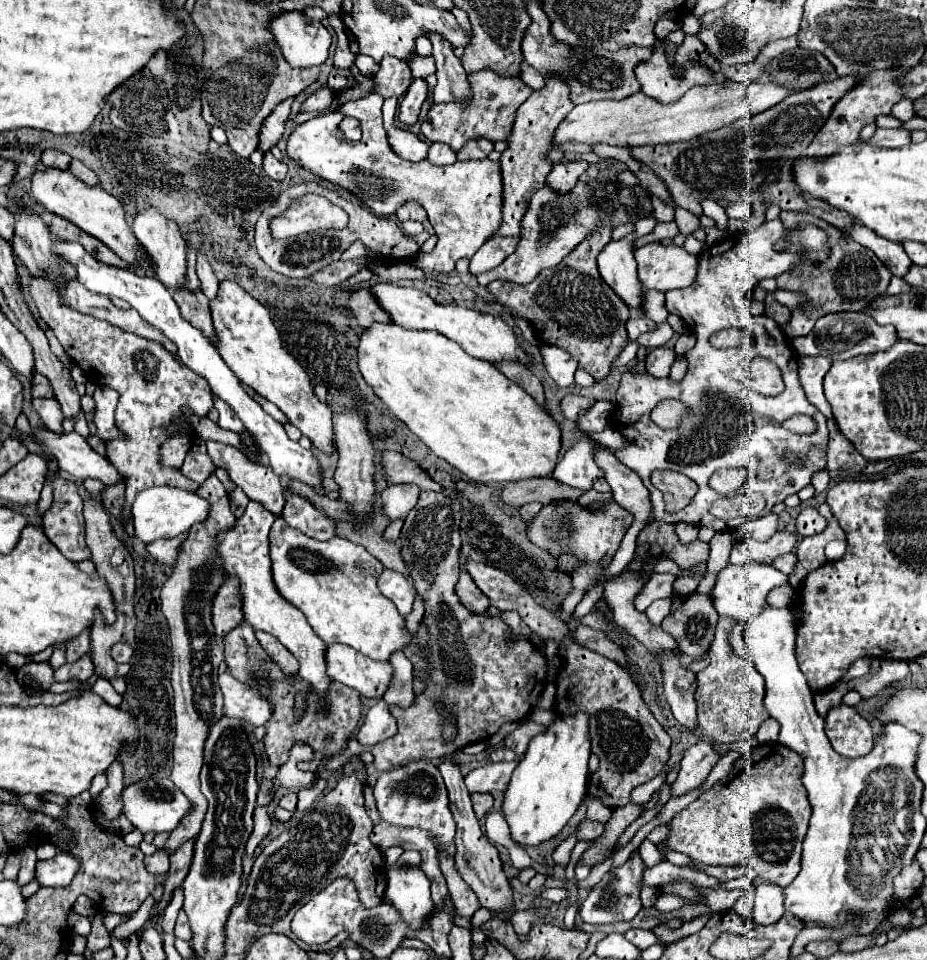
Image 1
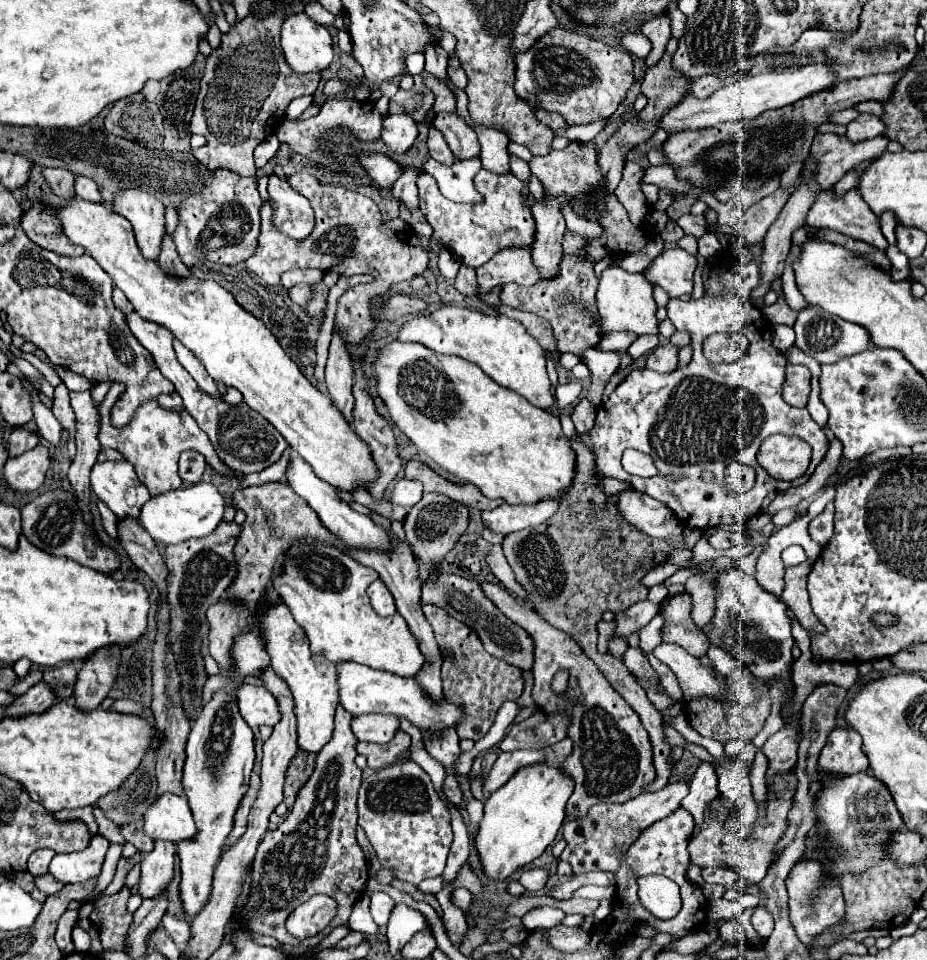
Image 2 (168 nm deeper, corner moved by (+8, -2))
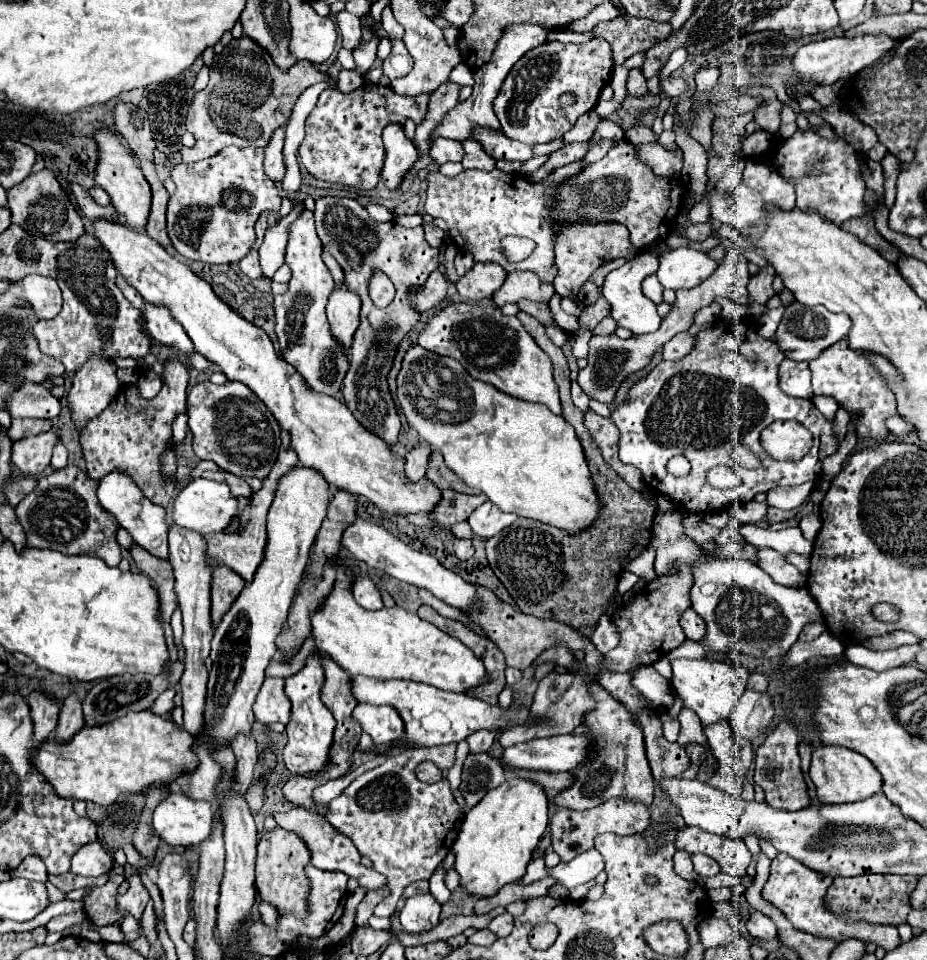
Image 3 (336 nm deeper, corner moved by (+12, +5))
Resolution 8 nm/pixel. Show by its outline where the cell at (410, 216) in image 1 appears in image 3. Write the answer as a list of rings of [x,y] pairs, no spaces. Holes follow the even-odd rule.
[[[445,82],[441,88],[437,88],[437,92],[433,92],[429,96],[429,106],[427,106],[427,114],[425,118],[419,122],[417,130],[415,130],[415,138],[413,144],[417,148],[417,152],[423,156],[429,152],[429,140],[431,140],[431,132],[439,126],[439,120],[443,120],[447,116],[447,112],[453,108],[453,104],[457,104],[457,96],[459,96],[461,86],[453,84],[453,82]]]

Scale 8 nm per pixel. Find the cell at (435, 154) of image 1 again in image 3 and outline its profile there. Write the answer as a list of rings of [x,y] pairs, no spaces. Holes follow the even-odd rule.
[[[437,136],[431,144],[431,152],[429,156],[437,162],[437,164],[445,164],[445,162],[461,162],[463,158],[463,148],[457,140],[449,140],[449,138],[441,138]]]

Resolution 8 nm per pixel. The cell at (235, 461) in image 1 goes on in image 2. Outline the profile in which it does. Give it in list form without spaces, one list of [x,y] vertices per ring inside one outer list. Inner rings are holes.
[[[113,383],[109,393],[105,395],[103,403],[99,405],[99,413],[101,413],[99,443],[103,447],[111,447],[111,449],[119,451],[123,455],[123,459],[135,467],[139,481],[149,489],[151,495],[161,495],[163,491],[177,490],[182,486],[183,481],[178,474],[178,461],[181,451],[185,451],[185,449],[199,451],[217,473],[227,475],[231,481],[239,479],[239,475],[235,471],[231,471],[229,467],[225,467],[219,461],[211,441],[197,427],[197,423],[193,421],[193,417],[185,409],[163,409],[157,401],[145,401],[145,403],[141,403],[141,407],[137,407],[137,413],[129,421],[129,427],[113,427],[111,409],[113,409],[113,403],[123,393],[125,393],[125,385]]]

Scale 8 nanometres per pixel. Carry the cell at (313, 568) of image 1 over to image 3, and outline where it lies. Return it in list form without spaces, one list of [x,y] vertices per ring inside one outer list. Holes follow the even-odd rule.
[[[335,564],[335,572],[337,572],[337,580],[329,596],[325,596],[325,602],[311,616],[311,636],[315,640],[315,646],[321,652],[325,652],[331,660],[335,660],[341,668],[345,668],[351,676],[363,674],[363,676],[373,676],[379,680],[403,678],[403,680],[425,682],[425,684],[437,686],[441,690],[451,690],[451,692],[465,692],[467,688],[473,688],[485,682],[487,674],[485,674],[483,662],[463,642],[457,642],[453,636],[439,630],[435,624],[425,622],[415,612],[407,612],[399,606],[383,608],[375,612],[361,608],[355,602],[353,590],[351,590],[353,580],[355,580],[355,570],[351,566]]]

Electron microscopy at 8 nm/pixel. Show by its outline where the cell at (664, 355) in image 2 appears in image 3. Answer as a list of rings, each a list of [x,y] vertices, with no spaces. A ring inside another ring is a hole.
[[[681,332],[663,344],[663,360],[681,360],[693,348],[693,336]]]

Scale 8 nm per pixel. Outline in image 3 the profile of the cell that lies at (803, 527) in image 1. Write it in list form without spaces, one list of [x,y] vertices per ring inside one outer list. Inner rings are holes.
[[[789,552],[789,554],[785,554],[785,560],[787,560],[789,564],[793,564],[801,574],[807,574],[807,570],[809,570],[809,556]]]

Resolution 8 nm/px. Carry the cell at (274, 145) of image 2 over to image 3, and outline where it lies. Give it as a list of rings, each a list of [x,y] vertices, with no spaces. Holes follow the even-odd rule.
[[[229,146],[217,156],[195,164],[177,164],[171,170],[175,194],[167,206],[167,232],[175,250],[209,264],[239,262],[249,254],[257,236],[255,222],[265,210],[279,210],[281,196],[263,170],[265,148]]]

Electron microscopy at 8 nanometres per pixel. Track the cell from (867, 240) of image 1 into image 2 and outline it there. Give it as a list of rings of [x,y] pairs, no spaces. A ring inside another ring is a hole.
[[[855,187],[849,189],[845,195],[837,195],[833,189],[821,191],[815,197],[815,203],[811,205],[811,209],[807,213],[805,225],[811,229],[833,229],[833,231],[839,231],[839,233],[849,235],[853,239],[865,241],[865,243],[869,243],[881,251],[887,251],[887,241],[879,231],[879,221],[873,215],[873,211],[869,211],[869,205],[861,199],[861,193]]]

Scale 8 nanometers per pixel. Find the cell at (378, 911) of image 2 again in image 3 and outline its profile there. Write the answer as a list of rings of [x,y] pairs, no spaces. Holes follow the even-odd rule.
[[[413,748],[391,756],[385,764],[359,776],[329,804],[327,820],[355,842],[361,856],[367,856],[377,872],[387,876],[391,894],[375,906],[378,917],[390,917],[395,912],[407,884],[431,878],[439,862],[447,856],[449,844],[461,824],[461,808],[449,790],[449,782],[425,784],[415,776],[423,760],[429,760],[429,748]]]

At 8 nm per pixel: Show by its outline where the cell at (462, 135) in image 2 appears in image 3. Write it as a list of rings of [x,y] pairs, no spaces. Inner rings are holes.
[[[467,138],[467,140],[461,140],[461,146],[465,150],[465,156],[461,160],[463,168],[479,168],[479,170],[493,170],[495,168],[495,158],[487,156],[479,142]]]

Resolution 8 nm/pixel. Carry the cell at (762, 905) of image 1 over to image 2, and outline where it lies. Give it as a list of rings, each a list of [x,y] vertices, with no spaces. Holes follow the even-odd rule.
[[[757,907],[757,909],[755,909],[751,923],[753,923],[755,931],[757,931],[763,939],[767,939],[767,937],[771,935],[771,931],[773,931],[773,917],[771,917],[771,913],[769,913],[765,907]]]

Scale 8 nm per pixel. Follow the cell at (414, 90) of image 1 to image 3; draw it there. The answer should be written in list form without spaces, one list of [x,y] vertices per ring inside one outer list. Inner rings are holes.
[[[389,122],[383,128],[383,144],[385,144],[385,162],[381,176],[387,188],[397,188],[405,172],[415,164],[417,150],[413,142],[405,136],[403,126],[397,122]]]

